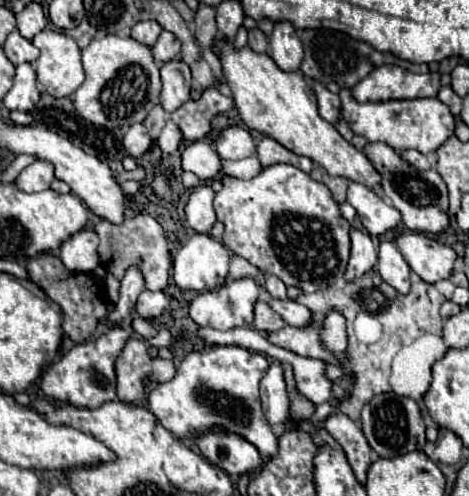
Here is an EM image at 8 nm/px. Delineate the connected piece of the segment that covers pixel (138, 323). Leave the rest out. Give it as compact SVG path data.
M136 316L136 318L132 320L132 328L134 328L136 334L144 336L144 340L150 340L150 338L154 338L154 336L158 334L158 330L152 326L152 322L148 322L148 320L140 318L140 316Z

